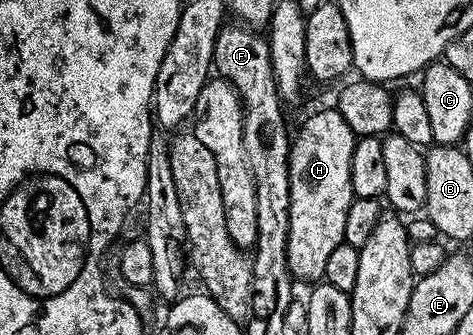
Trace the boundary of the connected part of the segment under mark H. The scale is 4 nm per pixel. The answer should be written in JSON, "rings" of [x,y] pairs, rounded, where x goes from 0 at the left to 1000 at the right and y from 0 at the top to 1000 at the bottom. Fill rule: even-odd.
{"rings":[[[698,325],[698,331],[672,331],[666,343],[655,343],[647,355],[647,370],[638,379],[638,394],[628,397],[626,412],[613,430],[613,681],[609,684],[609,791],[613,794],[613,818],[624,836],[636,839],[636,833],[664,833],[655,839],[672,839],[687,824],[687,794],[693,791],[693,773],[698,770],[702,749],[727,725],[727,660],[736,660],[736,624],[744,612],[744,600],[751,594],[751,576],[744,564],[744,445],[748,442],[748,418],[753,406],[744,385],[736,385],[736,361],[727,361],[727,349],[710,325]]]}

